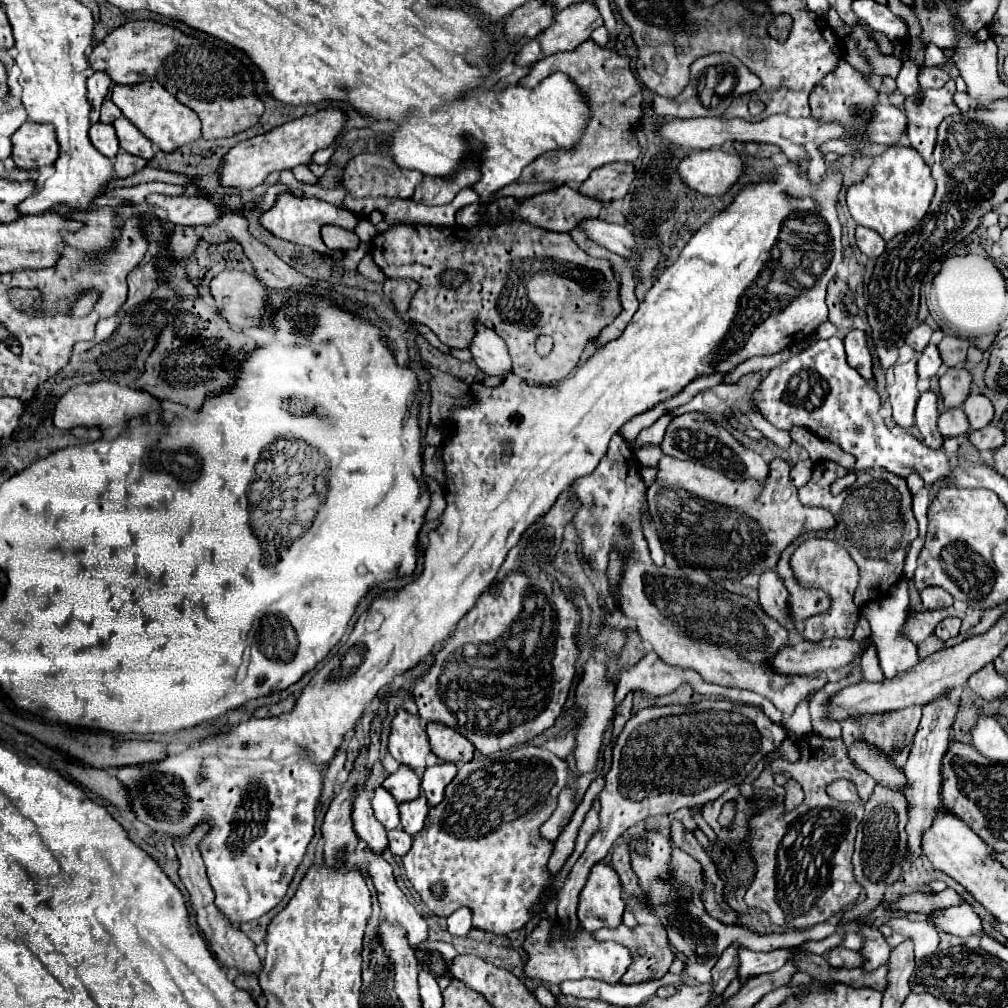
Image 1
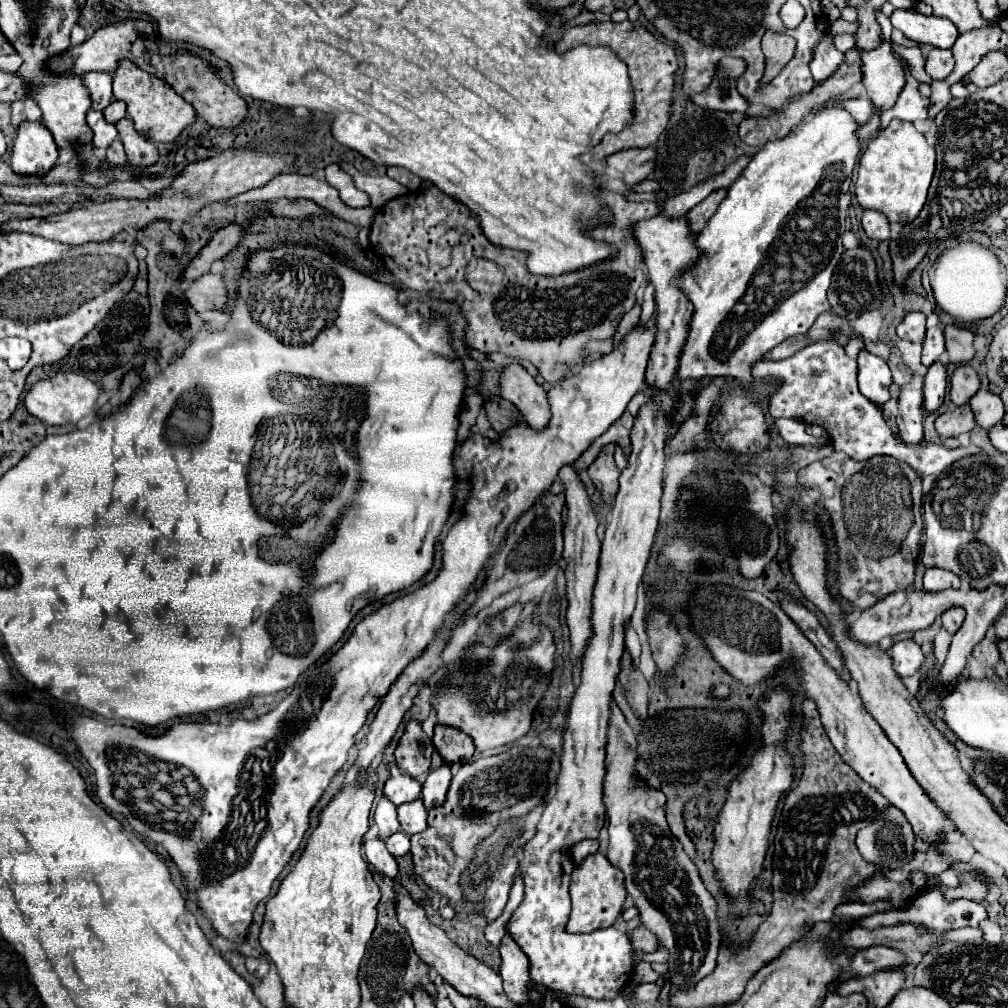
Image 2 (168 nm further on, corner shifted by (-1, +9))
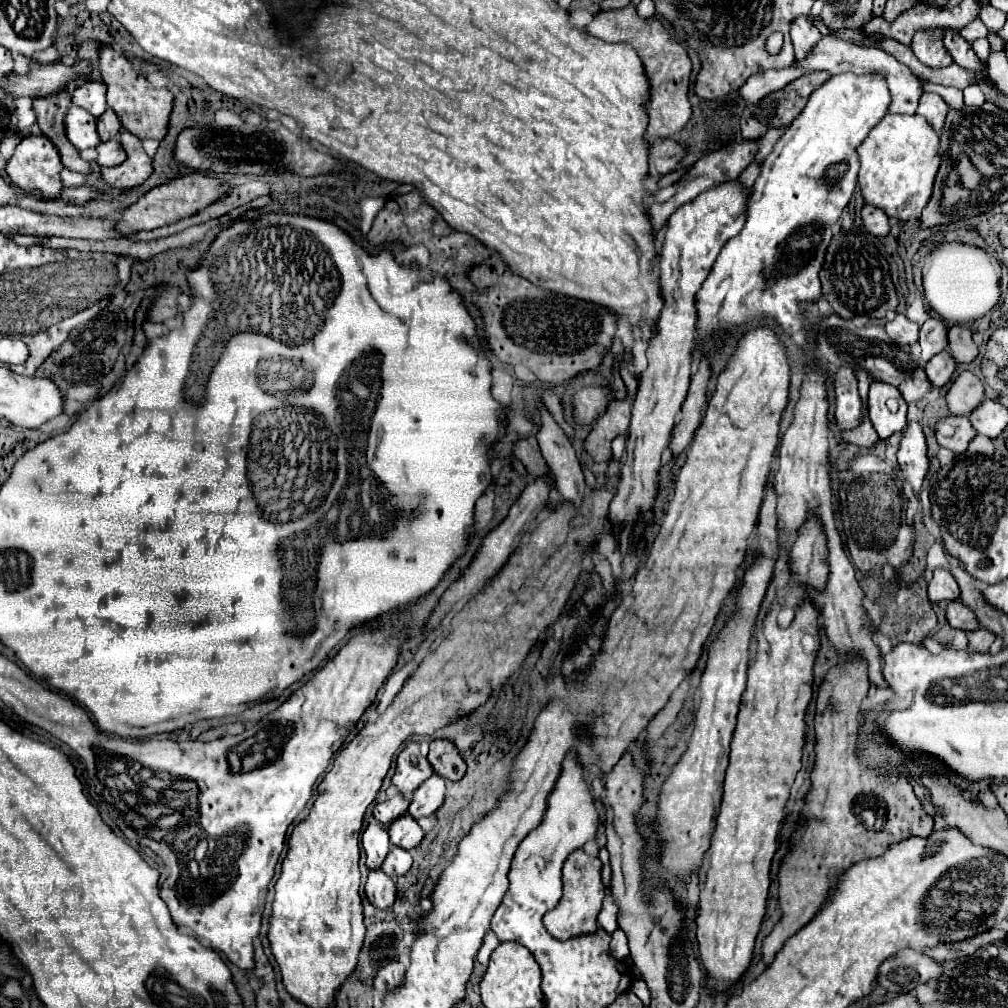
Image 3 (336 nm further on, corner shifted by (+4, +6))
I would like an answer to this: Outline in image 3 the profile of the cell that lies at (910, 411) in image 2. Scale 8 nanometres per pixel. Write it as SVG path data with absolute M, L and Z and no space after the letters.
M909 423L901 437L901 449L897 451L899 467L911 485L913 493L917 495L921 489L921 483L929 471L929 457L927 457L927 445L925 435L921 431L919 423Z

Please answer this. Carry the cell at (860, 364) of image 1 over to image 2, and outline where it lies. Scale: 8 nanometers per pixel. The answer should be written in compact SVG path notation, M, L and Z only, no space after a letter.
M866 348L860 350L858 354L858 386L860 392L882 406L884 402L890 400L888 386L892 382L890 368L884 358L878 358L876 354L868 352Z

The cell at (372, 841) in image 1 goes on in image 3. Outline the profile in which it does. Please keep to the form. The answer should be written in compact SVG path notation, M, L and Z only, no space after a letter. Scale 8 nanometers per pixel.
M381 869L369 871L369 879L365 883L365 895L369 903L377 909L389 909L395 903L395 883Z

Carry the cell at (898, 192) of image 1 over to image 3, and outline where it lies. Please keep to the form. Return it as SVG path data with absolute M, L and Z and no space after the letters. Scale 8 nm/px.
M887 113L857 147L861 161L859 185L865 203L869 203L863 207L861 217L865 229L871 235L887 235L889 217L907 221L925 209L927 201L931 199L935 175L941 165L939 141L939 133L923 117Z

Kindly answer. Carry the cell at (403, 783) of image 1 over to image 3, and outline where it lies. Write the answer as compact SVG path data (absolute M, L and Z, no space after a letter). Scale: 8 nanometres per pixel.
M395 795L391 799L377 803L373 809L373 815L375 815L377 823L381 823L383 827L389 827L395 819L399 819L407 813L407 807L409 807L409 799L403 795Z

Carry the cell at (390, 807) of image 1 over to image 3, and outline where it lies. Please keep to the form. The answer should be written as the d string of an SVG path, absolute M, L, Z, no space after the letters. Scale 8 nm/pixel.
M371 821L363 833L363 847L367 853L367 867L369 869L379 869L381 863L385 861L387 853L391 851L391 841L387 835L387 829L379 825L377 821Z

